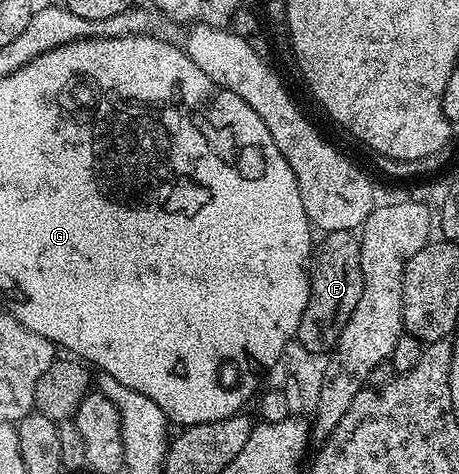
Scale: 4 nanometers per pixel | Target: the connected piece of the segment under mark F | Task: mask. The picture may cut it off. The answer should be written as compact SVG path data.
M330 231L316 244L311 256L309 300L299 321L296 342L311 353L329 353L339 341L344 326L351 318L363 292L363 273L360 271L360 241L352 231Z

